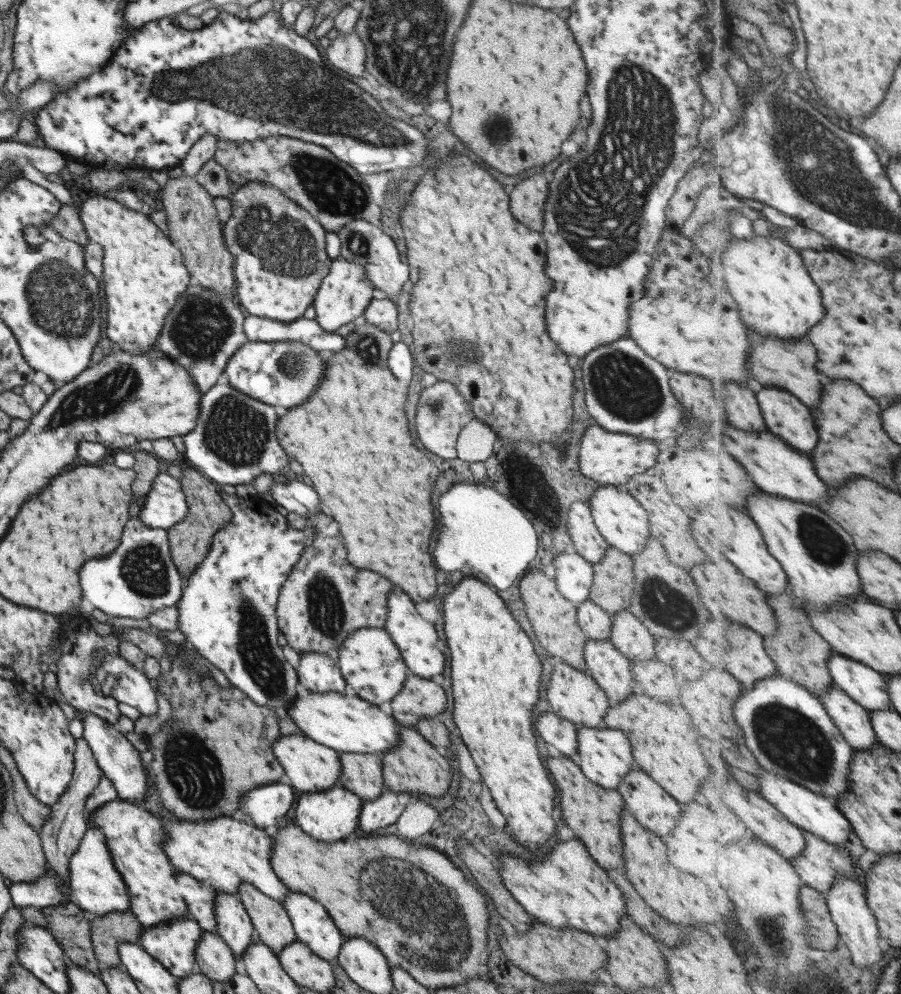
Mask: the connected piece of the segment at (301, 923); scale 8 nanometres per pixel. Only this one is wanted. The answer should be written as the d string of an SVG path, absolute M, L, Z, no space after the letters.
M289 890L281 906L291 921L296 940L319 958L335 960L346 937L333 924L323 905L301 892Z

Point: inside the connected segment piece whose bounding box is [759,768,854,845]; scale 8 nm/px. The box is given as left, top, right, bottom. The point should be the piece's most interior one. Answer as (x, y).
(812, 812)

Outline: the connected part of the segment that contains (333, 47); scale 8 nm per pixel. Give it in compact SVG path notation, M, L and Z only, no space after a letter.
M353 33L338 35L330 41L325 49L325 58L335 69L347 73L352 77L363 74L365 64L365 50L359 38Z

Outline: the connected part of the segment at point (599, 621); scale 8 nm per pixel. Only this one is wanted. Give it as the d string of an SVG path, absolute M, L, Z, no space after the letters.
M589 598L576 607L575 618L588 640L603 641L610 638L610 615Z

